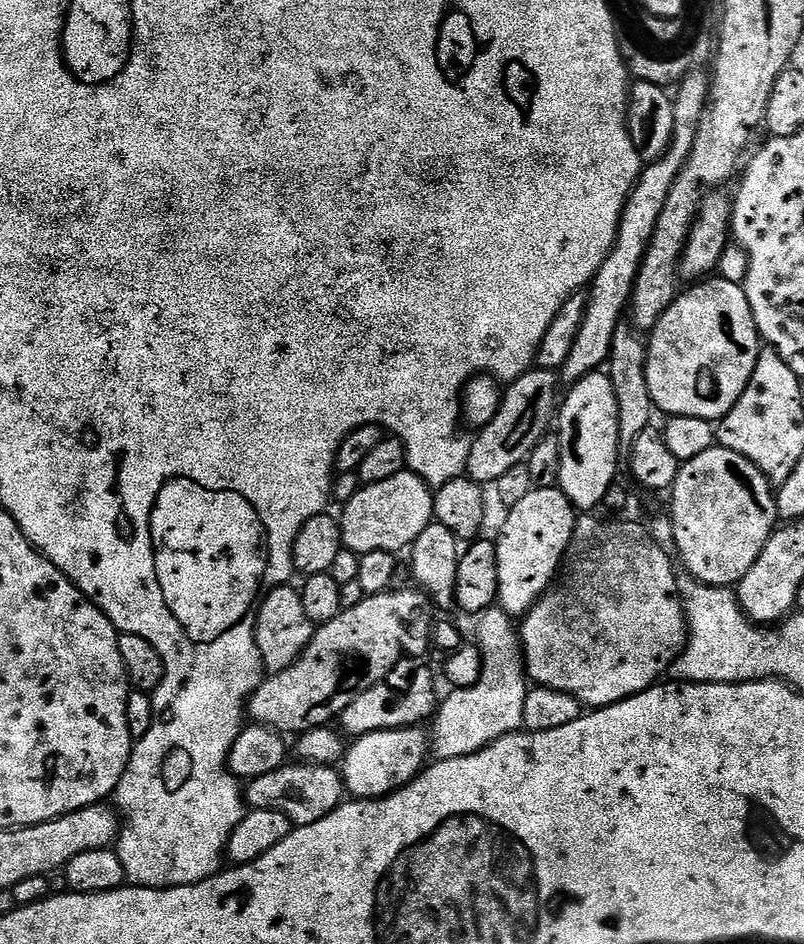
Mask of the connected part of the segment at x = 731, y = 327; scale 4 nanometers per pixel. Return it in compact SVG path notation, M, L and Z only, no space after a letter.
M708 278L703 282L696 282L691 285L692 288L688 293L677 295L673 304L668 307L666 314L662 314L658 318L658 322L652 327L648 345L648 361L646 362L646 386L650 386L650 394L653 396L657 405L664 404L664 408L668 411L669 417L673 416L689 416L690 418L702 418L703 420L711 420L719 422L727 416L728 411L738 402L738 398L742 398L742 394L746 390L746 386L750 382L750 378L756 369L756 363L762 351L762 337L756 331L756 323L754 322L754 314L750 310L750 302L748 295L744 293L743 287L739 283L736 284L732 280L716 280L717 278Z

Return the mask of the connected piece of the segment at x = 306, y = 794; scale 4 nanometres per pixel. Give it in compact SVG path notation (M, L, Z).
M286 762L262 778L254 778L246 784L246 804L249 809L274 810L286 814L286 818L297 828L322 822L346 800L343 775L331 764Z

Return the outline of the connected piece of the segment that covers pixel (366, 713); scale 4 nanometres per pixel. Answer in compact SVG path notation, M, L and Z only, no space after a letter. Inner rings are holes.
M422 669L401 696L390 685L388 682L376 684L370 690L358 694L358 698L354 698L350 706L346 706L346 710L338 717L339 731L345 737L359 738L371 732L381 732L383 728L415 728L433 719L438 707L438 695L436 696L436 680L430 669Z

